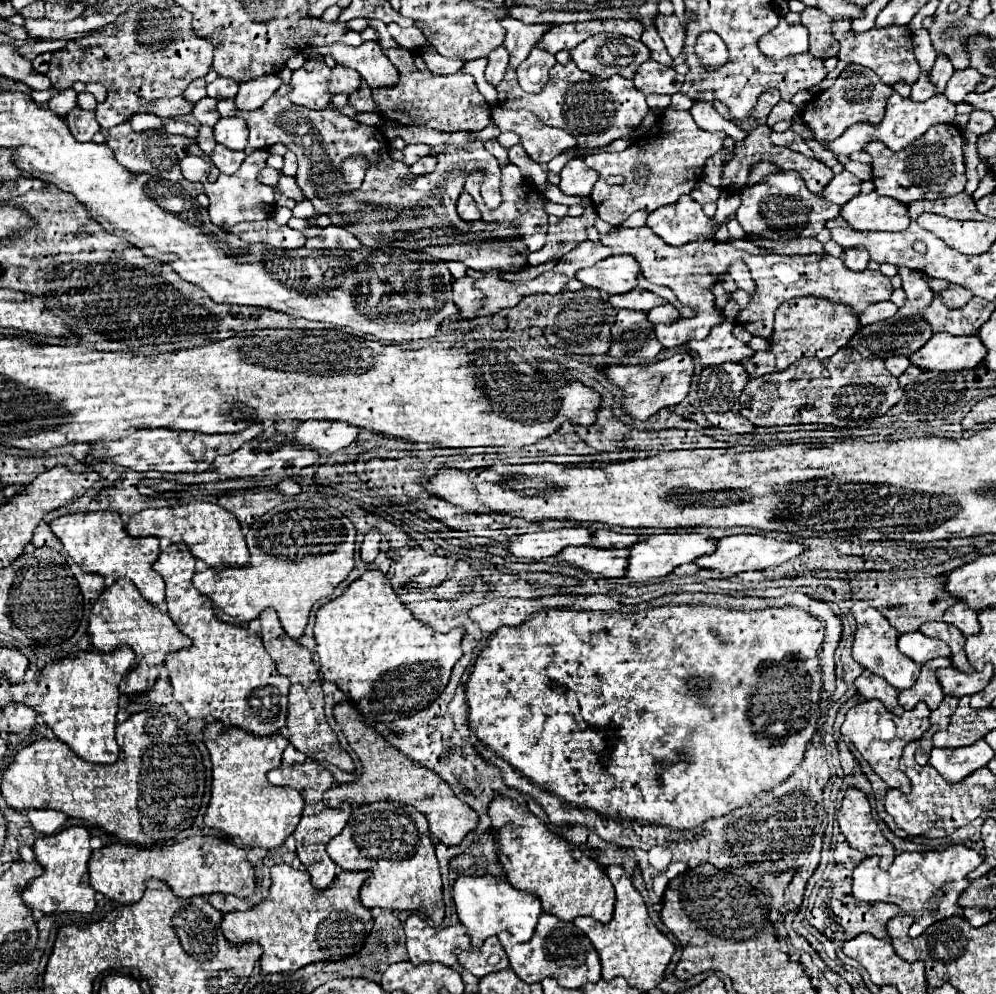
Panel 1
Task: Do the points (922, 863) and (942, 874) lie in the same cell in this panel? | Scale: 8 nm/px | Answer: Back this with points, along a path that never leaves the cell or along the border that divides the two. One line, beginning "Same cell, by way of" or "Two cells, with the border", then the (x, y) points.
Same cell, by way of (933, 865)

